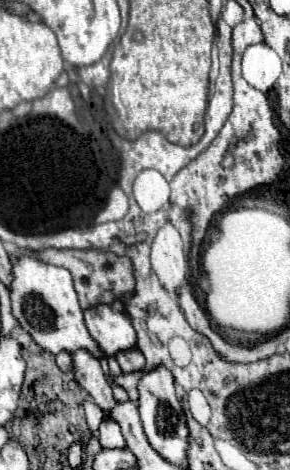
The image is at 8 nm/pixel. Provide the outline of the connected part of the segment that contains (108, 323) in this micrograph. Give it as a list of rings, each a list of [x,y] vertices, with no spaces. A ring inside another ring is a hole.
[[[93,306],[85,310],[85,324],[89,334],[99,342],[107,356],[137,346],[137,334],[131,320],[111,306]]]

